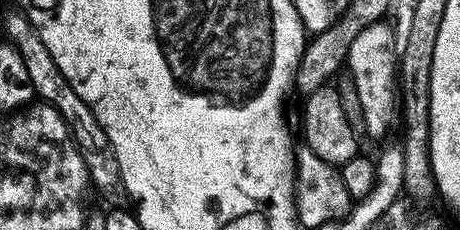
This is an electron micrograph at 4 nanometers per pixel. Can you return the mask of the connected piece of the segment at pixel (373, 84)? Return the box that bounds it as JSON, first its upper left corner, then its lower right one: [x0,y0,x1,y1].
[346,23,398,137]

